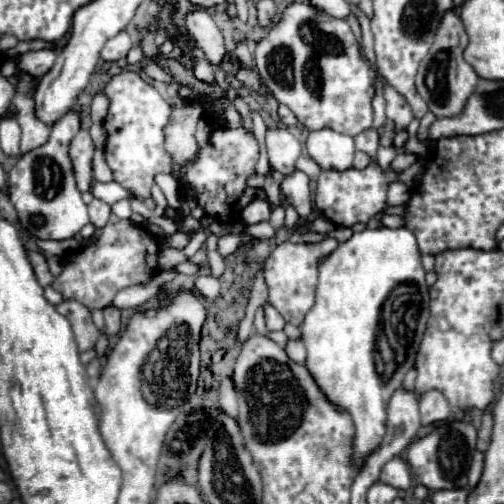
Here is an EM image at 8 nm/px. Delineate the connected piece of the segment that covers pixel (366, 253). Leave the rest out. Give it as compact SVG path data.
M366 228L354 232L350 240L340 242L338 248L318 266L316 304L306 314L300 330L308 350L306 368L312 372L320 390L340 408L348 410L356 424L354 458L358 464L382 442L386 430L386 408L392 392L402 384L406 372L416 360L420 340L430 316L428 284L422 266L422 254L416 236L408 228Z

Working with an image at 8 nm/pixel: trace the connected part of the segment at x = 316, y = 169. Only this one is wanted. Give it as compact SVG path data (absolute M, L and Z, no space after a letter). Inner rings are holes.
M308 156L298 158L298 160L296 160L296 168L298 168L298 170L302 170L302 172L306 172L312 180L316 180L316 178L318 178L318 174L320 174L320 166L318 166L312 158L308 158Z

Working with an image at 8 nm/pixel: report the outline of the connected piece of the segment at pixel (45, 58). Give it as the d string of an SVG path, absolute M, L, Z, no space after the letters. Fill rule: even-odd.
M28 50L18 56L18 70L30 76L44 76L56 62L54 50Z

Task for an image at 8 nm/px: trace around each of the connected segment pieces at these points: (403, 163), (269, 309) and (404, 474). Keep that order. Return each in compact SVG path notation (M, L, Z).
M400 154L400 156L396 156L396 158L394 158L392 168L394 168L394 170L404 170L404 168L412 166L416 160L418 160L418 158L416 158L416 154Z
M264 304L264 314L266 314L266 328L268 328L268 330L284 330L286 322L284 322L284 318L276 312L274 306Z
M394 456L390 462L386 462L380 472L380 482L392 484L394 488L408 490L412 484L412 478L410 478L410 470L408 470L406 460L402 456Z

